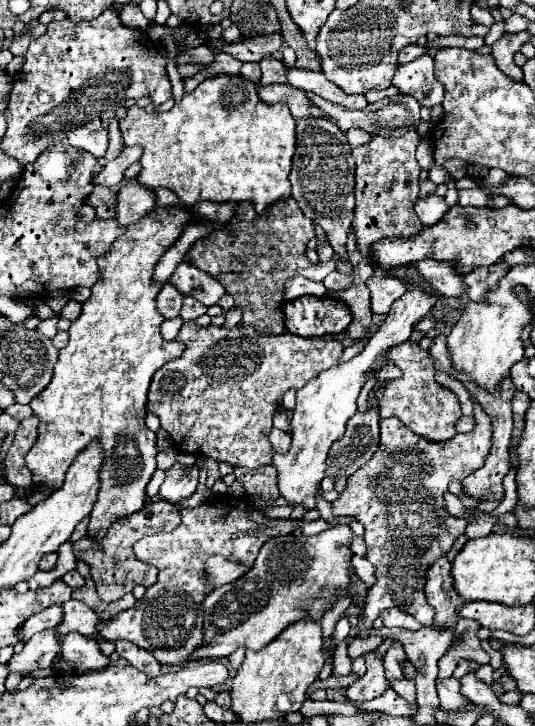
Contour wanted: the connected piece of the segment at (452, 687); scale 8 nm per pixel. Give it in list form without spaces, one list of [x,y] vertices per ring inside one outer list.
[[[455,678],[437,680],[441,710],[465,710],[469,706],[469,700],[459,694],[459,688],[461,688],[461,684]]]

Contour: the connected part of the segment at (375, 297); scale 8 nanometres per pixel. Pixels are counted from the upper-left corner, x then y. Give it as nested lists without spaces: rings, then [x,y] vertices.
[[[383,274],[371,276],[365,284],[371,292],[373,314],[387,314],[391,304],[407,292],[407,286],[401,280],[395,280],[393,276],[383,276]]]

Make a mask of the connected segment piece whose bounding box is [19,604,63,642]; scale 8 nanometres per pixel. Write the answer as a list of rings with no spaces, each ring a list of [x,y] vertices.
[[[53,604],[53,606],[45,608],[45,610],[41,610],[39,614],[31,616],[31,618],[21,626],[19,636],[21,636],[21,640],[25,642],[25,640],[29,640],[33,634],[37,634],[37,632],[43,632],[43,630],[49,630],[49,628],[59,626],[61,620],[63,620],[63,606],[61,606],[61,604]]]

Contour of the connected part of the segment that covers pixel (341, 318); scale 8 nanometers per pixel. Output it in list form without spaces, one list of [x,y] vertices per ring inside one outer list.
[[[303,298],[289,300],[281,306],[285,328],[291,334],[317,338],[343,332],[351,322],[351,312],[345,302],[335,298]]]

